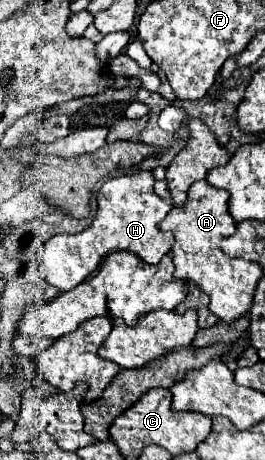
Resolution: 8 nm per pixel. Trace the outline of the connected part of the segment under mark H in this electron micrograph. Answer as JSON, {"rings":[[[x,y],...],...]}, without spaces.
{"rings":[[[137,171],[131,175],[113,177],[99,189],[99,209],[93,223],[81,233],[61,233],[45,243],[39,259],[39,275],[59,291],[69,291],[83,283],[101,263],[101,259],[113,251],[131,251],[145,263],[157,265],[163,255],[171,251],[171,237],[159,229],[159,223],[167,217],[171,205],[153,191],[153,173]]]}

